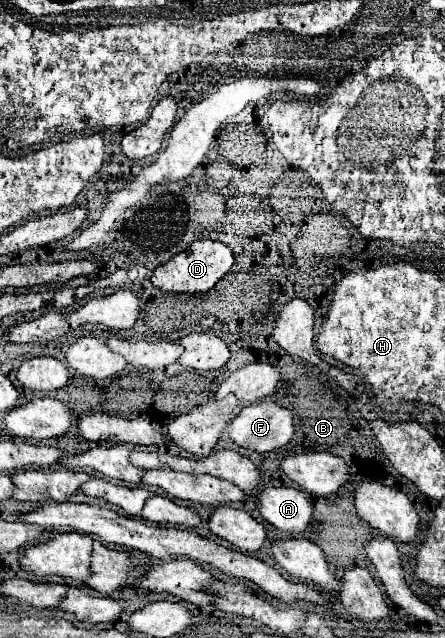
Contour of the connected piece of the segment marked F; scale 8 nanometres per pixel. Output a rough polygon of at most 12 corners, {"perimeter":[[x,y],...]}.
{"perimeter":[[260,401],[230,423],[230,439],[260,453],[294,437],[290,409]]}

